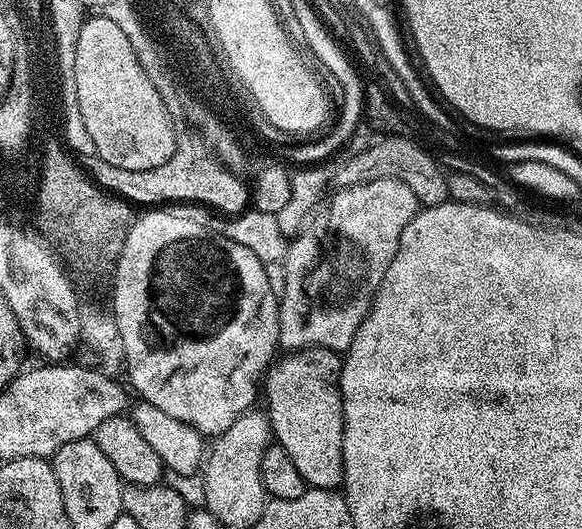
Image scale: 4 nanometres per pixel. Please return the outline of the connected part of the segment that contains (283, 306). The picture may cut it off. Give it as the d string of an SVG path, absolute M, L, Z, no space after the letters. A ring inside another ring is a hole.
M380 179L372 180L371 183L356 184L352 187L335 189L329 195L326 201L317 207L309 215L308 228L301 231L300 236L294 236L289 239L286 247L286 256L284 265L286 268L286 279L284 280L284 292L280 295L278 304L278 345L283 351L293 352L295 350L306 350L310 346L323 346L335 352L345 352L350 347L352 340L360 324L365 320L366 314L370 310L370 305L374 303L374 293L380 288L384 280L384 272L388 272L390 256L396 252L398 247L398 238L404 232L404 228L418 214L420 209L419 202L412 194L412 188L408 184L402 183L399 179Z

